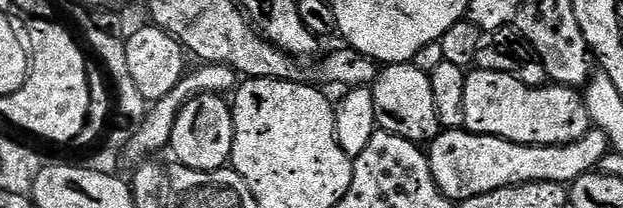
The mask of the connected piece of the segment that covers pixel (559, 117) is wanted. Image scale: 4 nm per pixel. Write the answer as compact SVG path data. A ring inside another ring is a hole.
M472 70L465 81L465 121L463 127L475 135L496 135L521 145L557 145L576 143L593 124L587 112L586 98L576 88L562 85L530 87L509 73Z

